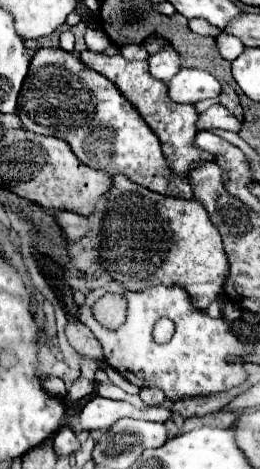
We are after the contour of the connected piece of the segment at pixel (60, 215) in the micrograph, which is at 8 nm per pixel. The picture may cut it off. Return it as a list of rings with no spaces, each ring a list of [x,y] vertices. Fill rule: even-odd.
[[[55,211],[53,213],[55,219],[57,219],[57,225],[61,227],[63,235],[71,241],[77,241],[85,235],[87,231],[87,217],[81,217],[77,213],[69,213],[69,211]]]

